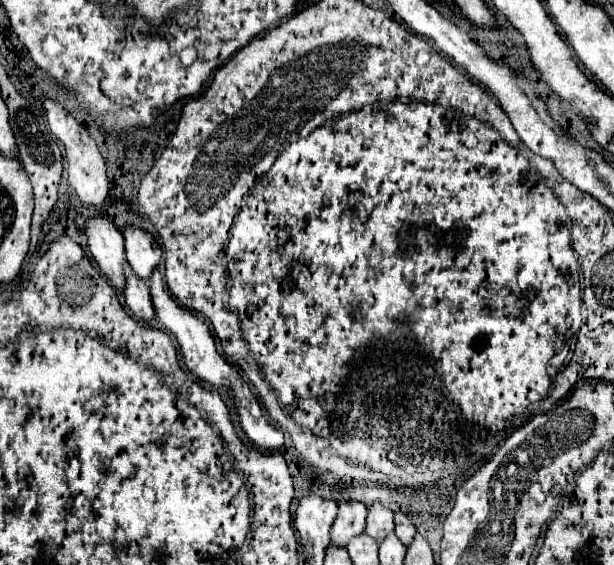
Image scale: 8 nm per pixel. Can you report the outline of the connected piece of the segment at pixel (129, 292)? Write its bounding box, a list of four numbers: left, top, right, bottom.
[125,269,157,323]

